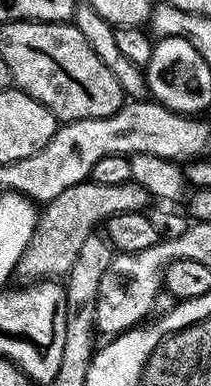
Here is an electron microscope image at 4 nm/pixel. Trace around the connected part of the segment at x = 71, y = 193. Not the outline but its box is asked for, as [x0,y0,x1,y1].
[17,182,151,283]

